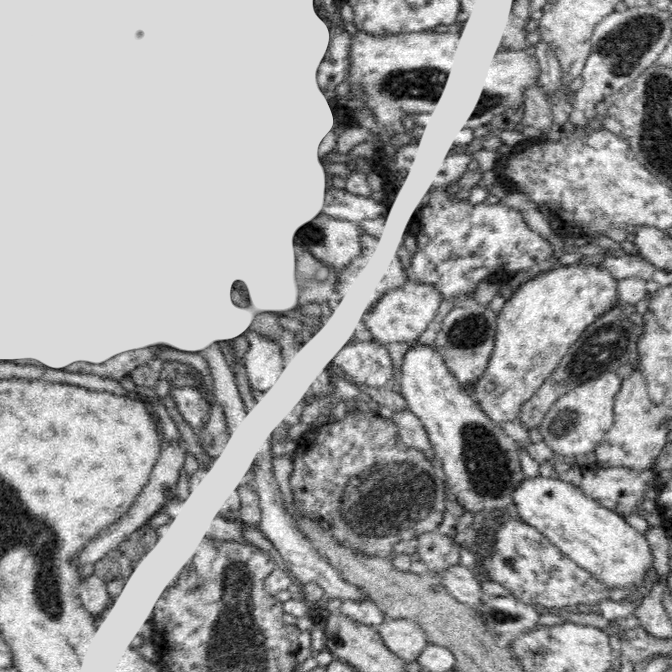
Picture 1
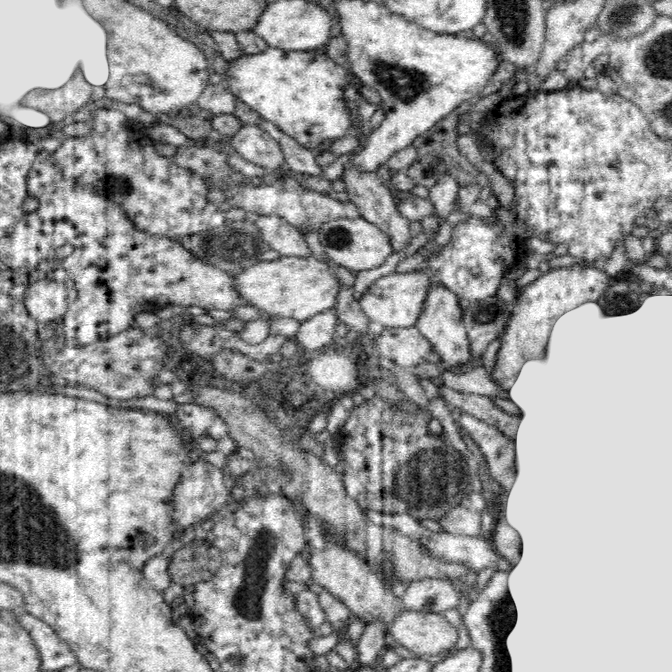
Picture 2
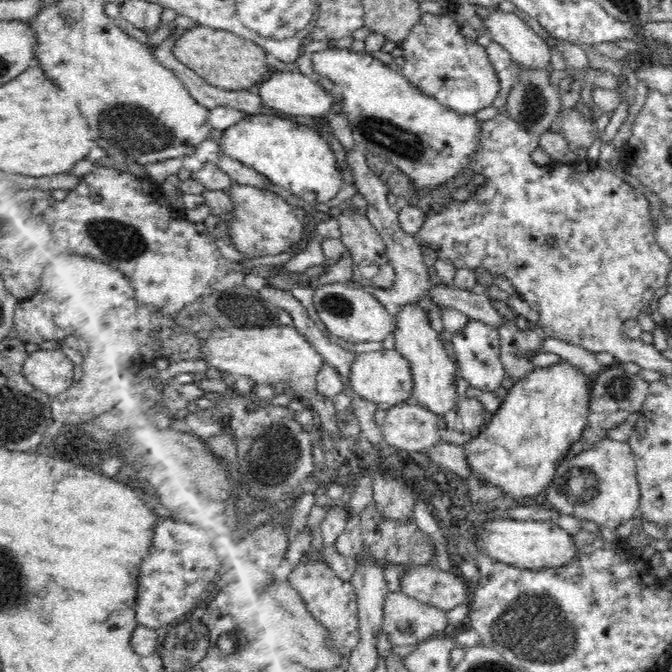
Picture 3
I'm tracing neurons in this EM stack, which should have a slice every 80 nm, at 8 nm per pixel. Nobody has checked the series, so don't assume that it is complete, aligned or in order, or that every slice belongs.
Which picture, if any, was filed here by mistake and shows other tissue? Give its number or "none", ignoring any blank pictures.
none

